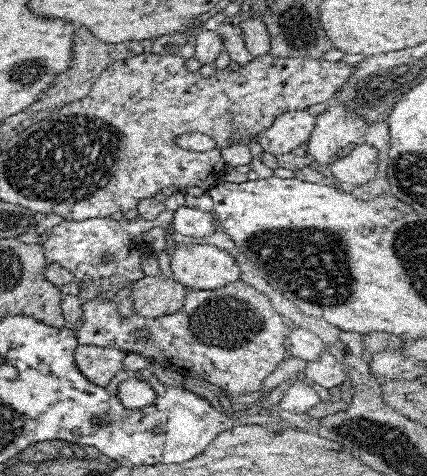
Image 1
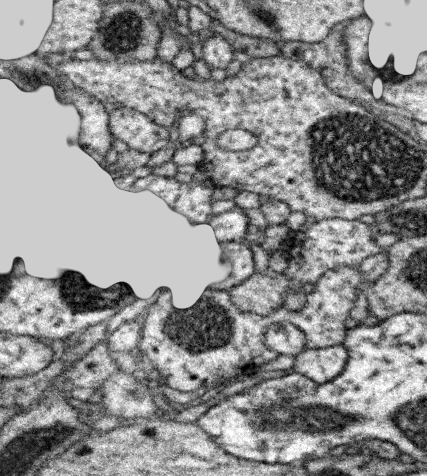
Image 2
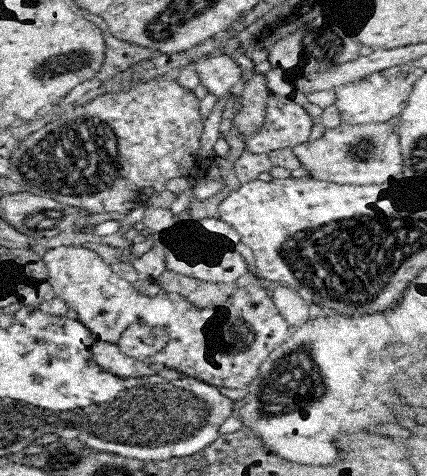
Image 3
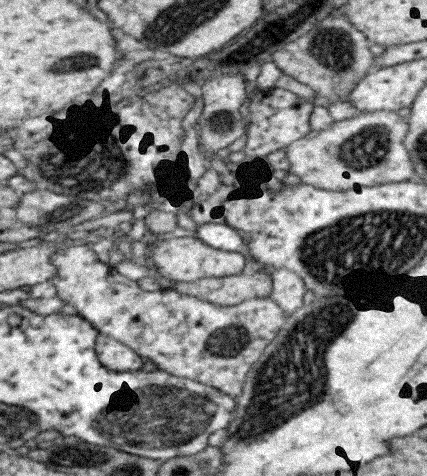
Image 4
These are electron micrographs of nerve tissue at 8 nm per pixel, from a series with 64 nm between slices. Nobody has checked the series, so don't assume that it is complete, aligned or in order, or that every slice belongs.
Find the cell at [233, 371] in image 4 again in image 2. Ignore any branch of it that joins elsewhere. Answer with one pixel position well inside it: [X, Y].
[193, 336]

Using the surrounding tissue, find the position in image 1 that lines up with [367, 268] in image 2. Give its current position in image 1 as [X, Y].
[59, 268]

